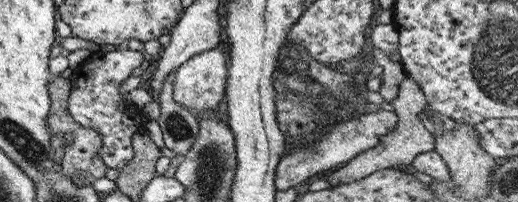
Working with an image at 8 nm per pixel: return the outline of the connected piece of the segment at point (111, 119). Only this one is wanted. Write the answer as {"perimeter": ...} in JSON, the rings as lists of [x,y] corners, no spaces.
{"perimeter":[[[111,50],[109,52],[94,53],[84,65],[73,69],[70,79],[72,91],[68,97],[67,111],[72,120],[84,128],[92,129],[102,138],[97,156],[110,169],[120,170],[132,159],[132,134],[143,132],[140,116],[143,112],[135,106],[122,107],[122,98],[118,95],[118,88],[122,81],[131,76],[132,70],[145,65],[147,56],[142,50]]]}

